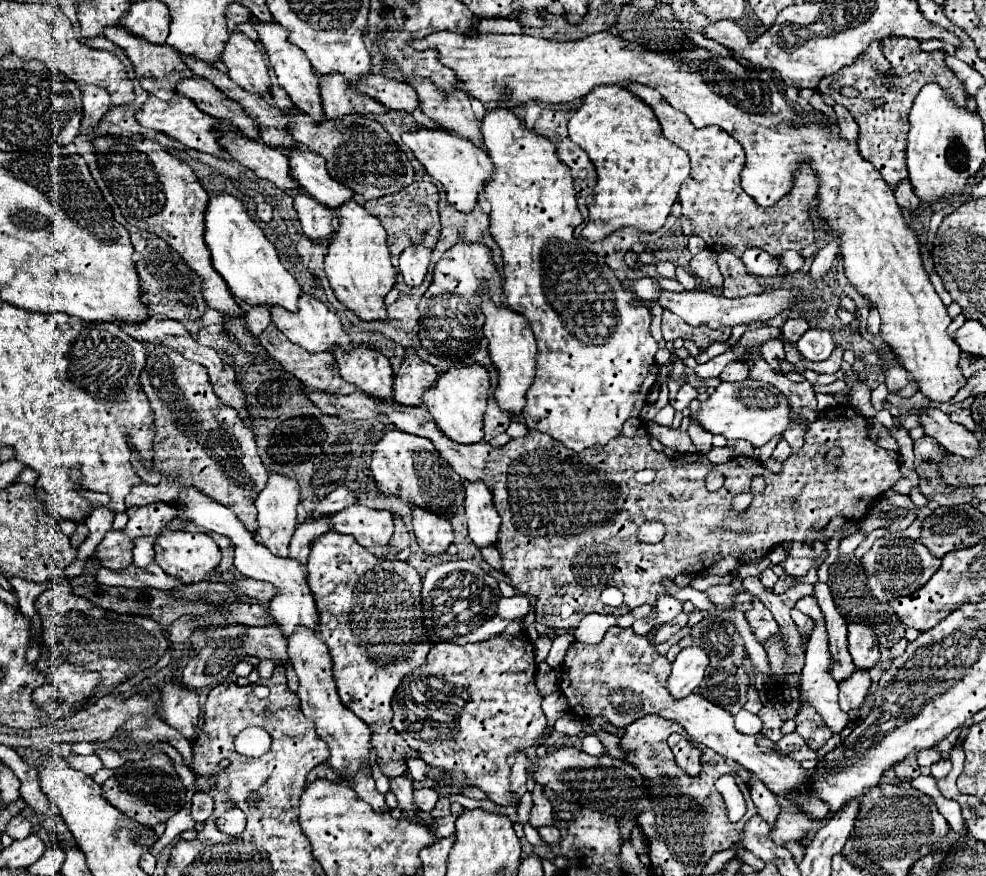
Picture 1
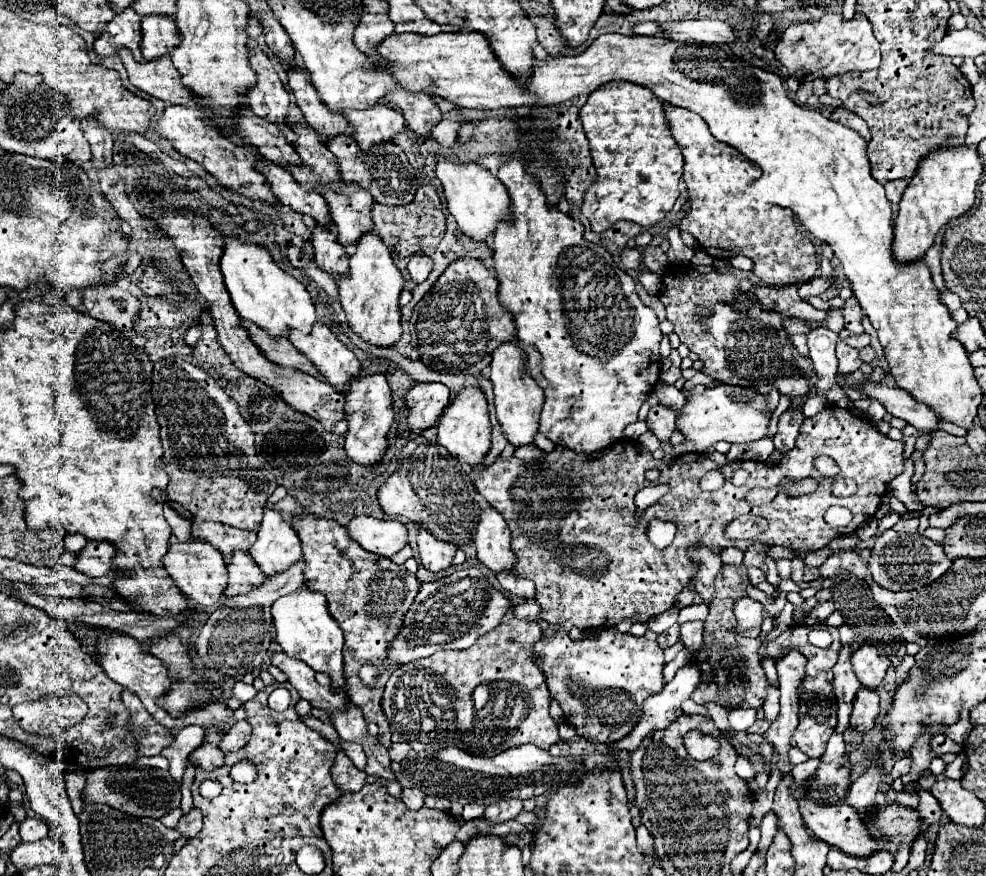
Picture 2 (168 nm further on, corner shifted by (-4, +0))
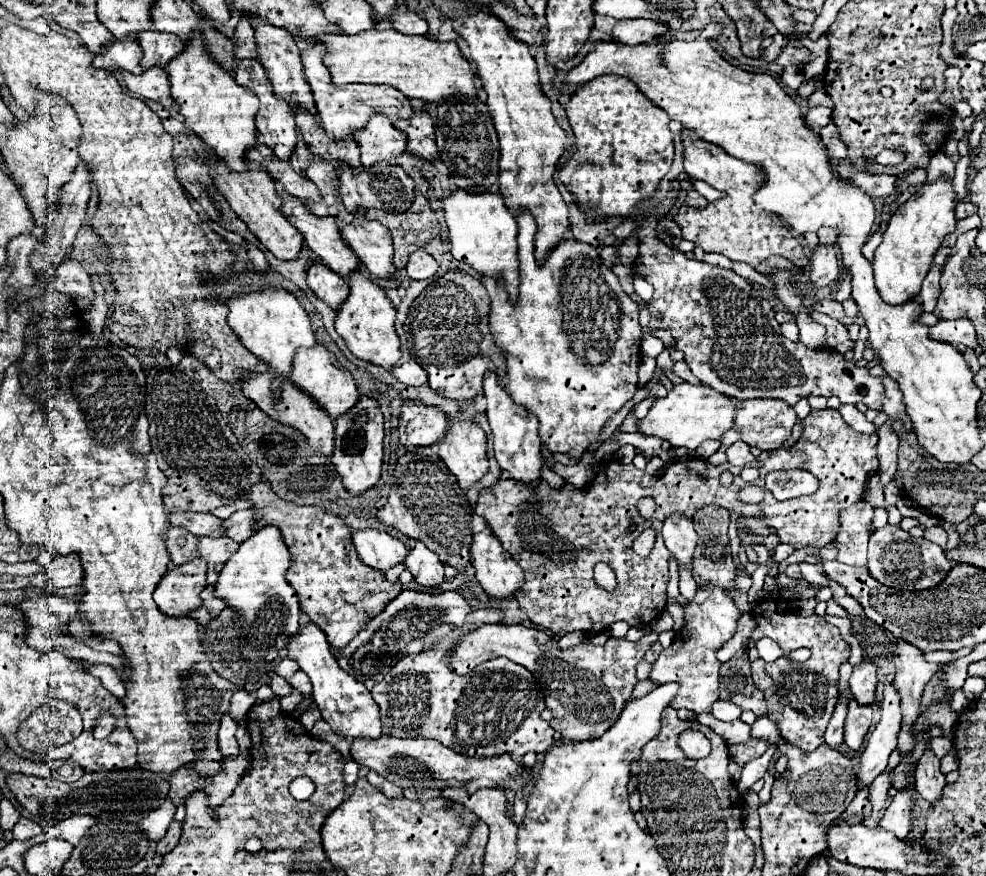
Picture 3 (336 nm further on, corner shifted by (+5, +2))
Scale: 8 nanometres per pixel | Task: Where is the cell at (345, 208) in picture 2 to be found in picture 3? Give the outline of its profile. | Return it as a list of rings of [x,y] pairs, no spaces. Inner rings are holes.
[[[359,210],[355,220],[341,228],[341,234],[373,276],[395,280],[393,244],[385,226],[377,220],[367,220],[365,212]]]

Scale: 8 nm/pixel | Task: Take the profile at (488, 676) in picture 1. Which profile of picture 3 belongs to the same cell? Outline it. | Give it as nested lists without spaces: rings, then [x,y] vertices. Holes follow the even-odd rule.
[[[493,608],[475,610],[475,612],[471,612],[471,614],[467,616],[467,620],[463,622],[461,628],[455,628],[453,632],[449,632],[449,634],[447,634],[445,638],[441,638],[433,648],[429,646],[429,648],[423,648],[423,650],[421,650],[419,654],[415,654],[415,656],[409,654],[409,656],[401,658],[401,660],[385,674],[383,682],[373,688],[373,700],[377,702],[377,706],[379,706],[379,710],[381,710],[381,722],[383,722],[383,734],[385,734],[385,736],[399,736],[399,738],[419,738],[419,736],[421,736],[421,738],[433,738],[433,740],[439,740],[441,744],[445,744],[447,748],[455,750],[457,754],[465,754],[465,756],[469,756],[469,758],[493,758],[493,756],[509,754],[515,762],[521,762],[521,766],[523,766],[523,760],[521,760],[521,758],[523,758],[527,752],[547,752],[547,750],[553,746],[553,728],[549,726],[549,722],[545,722],[545,720],[541,718],[541,712],[545,710],[543,690],[539,688],[539,684],[535,682],[533,674],[531,674],[527,668],[523,668],[523,666],[519,666],[519,664],[515,664],[515,662],[511,662],[511,660],[507,660],[507,658],[495,658],[495,660],[489,660],[489,662],[477,666],[477,668],[475,668],[471,674],[467,674],[467,676],[457,676],[457,674],[453,674],[453,672],[449,670],[449,666],[447,666],[449,654],[451,654],[451,646],[453,646],[453,642],[459,638],[461,632],[473,630],[473,628],[483,626],[483,624],[497,624],[497,622],[501,622],[501,616],[503,616],[503,612],[501,612],[501,610],[493,610]]]

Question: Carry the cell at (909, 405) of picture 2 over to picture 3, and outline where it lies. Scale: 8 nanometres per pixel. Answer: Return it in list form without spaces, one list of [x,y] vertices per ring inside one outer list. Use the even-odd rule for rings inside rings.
[[[651,212],[635,228],[635,236],[639,240],[639,256],[633,268],[635,276],[647,280],[655,288],[653,298],[649,300],[649,312],[651,312],[649,328],[653,330],[663,328],[671,332],[671,336],[675,338],[677,350],[685,354],[685,362],[703,384],[737,400],[779,398],[795,406],[801,398],[809,398],[809,396],[825,396],[825,398],[837,396],[841,404],[863,402],[873,410],[881,410],[883,382],[879,376],[871,376],[869,368],[857,366],[845,360],[835,350],[829,350],[829,348],[811,350],[803,342],[787,340],[781,334],[781,326],[775,320],[775,312],[771,304],[765,298],[761,298],[761,294],[753,288],[749,280],[741,278],[733,270],[723,270],[699,260],[685,258],[683,252],[679,252],[677,248],[669,248],[657,238],[655,226],[657,226],[657,214]],[[657,312],[663,312],[661,320],[657,318]]]

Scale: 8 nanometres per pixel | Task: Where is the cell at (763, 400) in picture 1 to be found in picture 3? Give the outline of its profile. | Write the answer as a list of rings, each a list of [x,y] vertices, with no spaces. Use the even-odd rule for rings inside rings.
[[[679,384],[669,390],[665,398],[653,402],[645,418],[637,420],[637,432],[643,436],[657,436],[667,440],[671,446],[685,446],[695,450],[703,440],[721,438],[733,426],[733,402],[725,394],[717,394],[709,386]]]

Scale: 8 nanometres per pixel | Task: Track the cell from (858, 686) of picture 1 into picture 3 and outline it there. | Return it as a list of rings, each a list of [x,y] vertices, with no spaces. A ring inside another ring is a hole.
[[[853,700],[849,702],[849,712],[845,720],[845,744],[857,752],[863,744],[863,738],[871,726],[871,706],[857,706]]]

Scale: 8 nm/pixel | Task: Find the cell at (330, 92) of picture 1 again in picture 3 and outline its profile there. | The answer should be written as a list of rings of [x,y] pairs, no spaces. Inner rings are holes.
[[[375,114],[369,120],[369,126],[365,130],[357,130],[353,138],[359,142],[361,164],[365,170],[377,166],[379,162],[393,162],[405,152],[407,146],[405,134],[397,130],[383,114]]]

